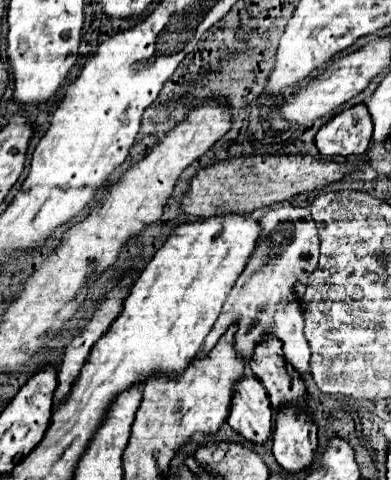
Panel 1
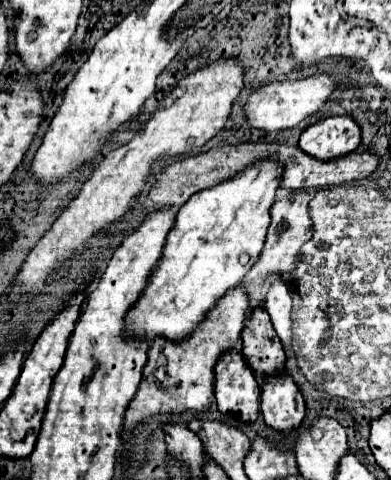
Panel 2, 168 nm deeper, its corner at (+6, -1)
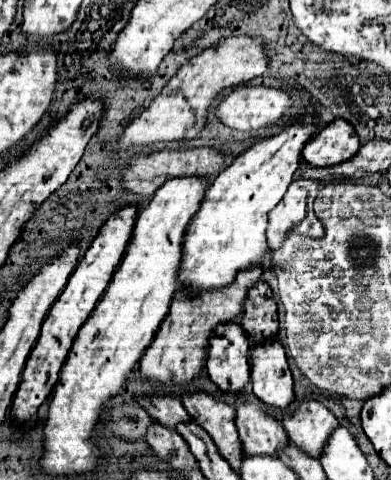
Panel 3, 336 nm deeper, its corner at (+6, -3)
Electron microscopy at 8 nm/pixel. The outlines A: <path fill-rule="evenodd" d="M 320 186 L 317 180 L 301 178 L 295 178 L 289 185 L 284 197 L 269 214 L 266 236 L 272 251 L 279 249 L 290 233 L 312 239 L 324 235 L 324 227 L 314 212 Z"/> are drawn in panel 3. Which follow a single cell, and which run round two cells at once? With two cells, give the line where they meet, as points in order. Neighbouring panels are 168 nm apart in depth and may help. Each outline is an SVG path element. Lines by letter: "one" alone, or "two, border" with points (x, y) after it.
A: one

